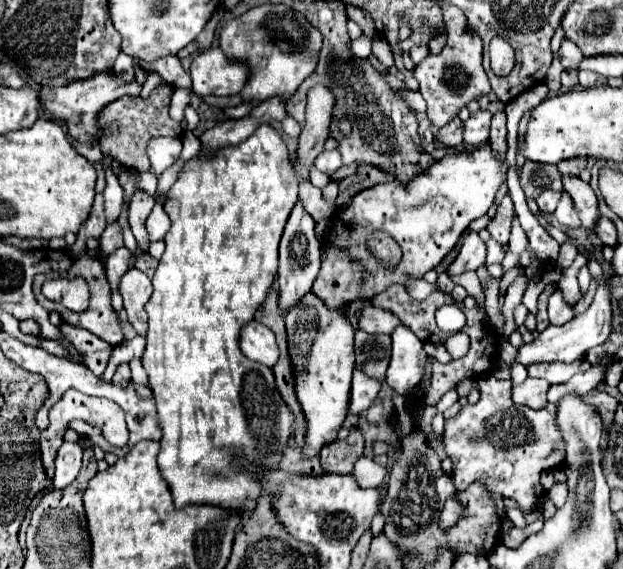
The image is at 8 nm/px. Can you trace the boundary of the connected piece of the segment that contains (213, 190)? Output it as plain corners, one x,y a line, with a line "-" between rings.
264,123
240,145
220,149
212,161
198,155
188,159
168,197
164,211
170,215
172,227
166,233
166,251
152,279
154,293
146,303
150,329
142,355
164,433
158,467
170,485
176,507
208,503
242,509
244,517
248,517
262,487
256,475
232,463
232,455
244,453
256,465
278,467
294,423
294,415
276,391
272,369
244,357
238,345
240,329
254,319
256,309
264,303
276,279
278,243
288,213
298,201
298,179
290,163
288,145
274,127

